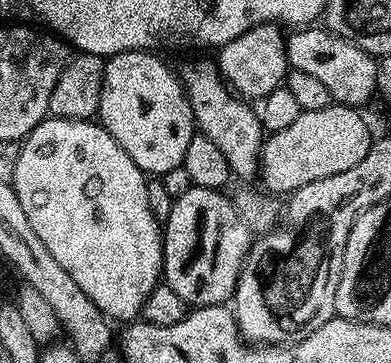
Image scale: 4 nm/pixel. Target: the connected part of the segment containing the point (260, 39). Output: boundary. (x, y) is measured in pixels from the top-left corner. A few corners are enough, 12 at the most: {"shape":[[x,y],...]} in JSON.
{"shape":[[261,24],[222,45],[216,63],[237,95],[283,87],[286,39]]}

